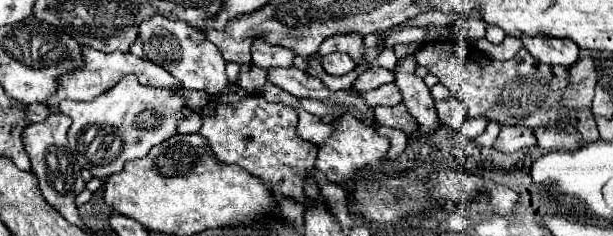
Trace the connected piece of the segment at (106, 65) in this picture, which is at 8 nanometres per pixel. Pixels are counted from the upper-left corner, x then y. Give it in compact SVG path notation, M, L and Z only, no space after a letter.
M83 47L81 49L81 55L83 55L83 61L85 65L81 69L75 69L73 73L65 73L59 77L59 85L57 85L57 93L53 97L49 97L49 101L45 101L47 107L51 109L57 109L59 103L63 99L73 99L73 101L93 101L95 97L99 97L101 93L109 91L113 85L117 85L117 81L127 75L127 73L135 73L139 77L139 81L143 85L151 85L151 87L173 87L173 85L179 85L179 81L167 73L163 67L151 63L151 61L143 61L139 57L135 57L133 53L101 53L101 51L95 51L95 49L89 49L89 47Z

